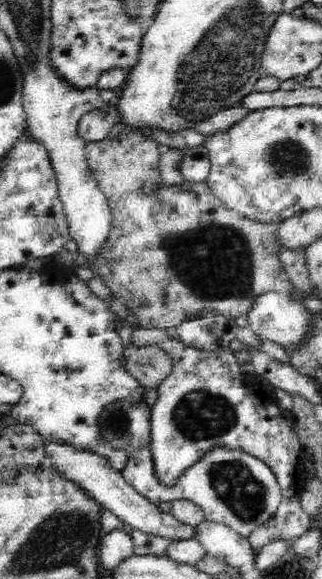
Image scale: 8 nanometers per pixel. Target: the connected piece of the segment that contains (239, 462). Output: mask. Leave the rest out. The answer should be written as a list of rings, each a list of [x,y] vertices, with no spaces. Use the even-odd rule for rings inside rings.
[[[144,444],[134,453],[129,453],[128,465],[121,474],[128,484],[152,503],[158,505],[188,499],[203,511],[206,520],[223,523],[247,538],[254,529],[274,517],[282,497],[277,477],[266,463],[229,447],[214,447],[183,471],[173,484],[164,484],[154,474],[151,444]]]

